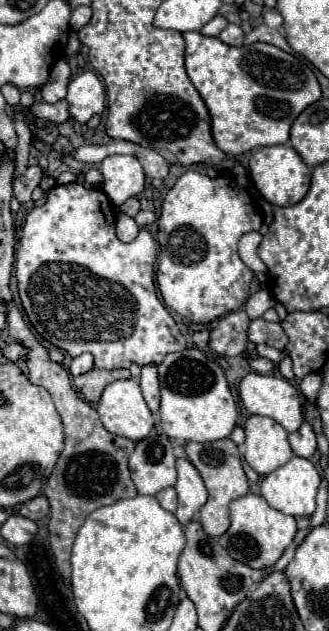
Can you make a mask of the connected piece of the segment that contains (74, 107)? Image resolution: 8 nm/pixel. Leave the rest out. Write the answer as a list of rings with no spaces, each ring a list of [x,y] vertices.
[[[83,71],[67,87],[69,113],[75,121],[87,123],[105,107],[105,87],[93,71]]]

